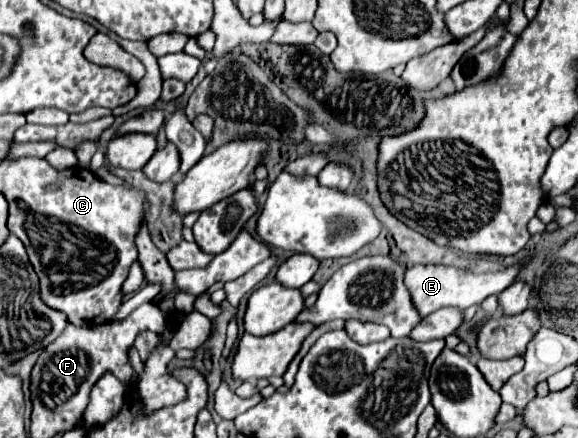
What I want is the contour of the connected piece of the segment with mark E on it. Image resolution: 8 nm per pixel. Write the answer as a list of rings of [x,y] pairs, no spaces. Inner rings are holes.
[[[414,265],[406,269],[404,283],[410,291],[412,303],[418,309],[420,317],[426,317],[442,307],[456,307],[456,309],[468,309],[470,305],[480,305],[486,297],[502,293],[516,277],[518,267],[508,267],[500,273],[484,273],[474,275],[468,271],[462,271],[458,267],[446,267],[446,265]]]

